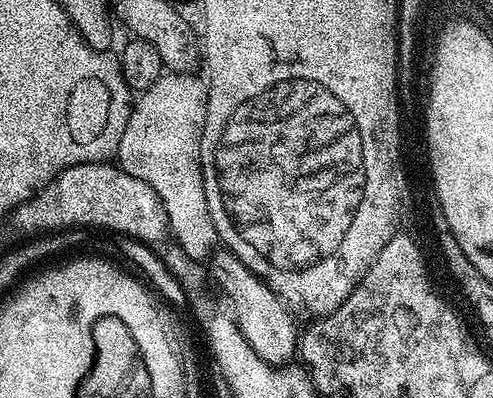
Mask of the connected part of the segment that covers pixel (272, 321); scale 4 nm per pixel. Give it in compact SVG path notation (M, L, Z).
M227 251L213 253L206 269L216 280L217 287L232 300L232 309L236 312L234 324L240 328L240 336L246 339L246 343L250 343L250 347L266 363L278 366L289 364L298 353L298 328L292 322L293 314L276 292L262 278L255 277L244 266L242 259Z

